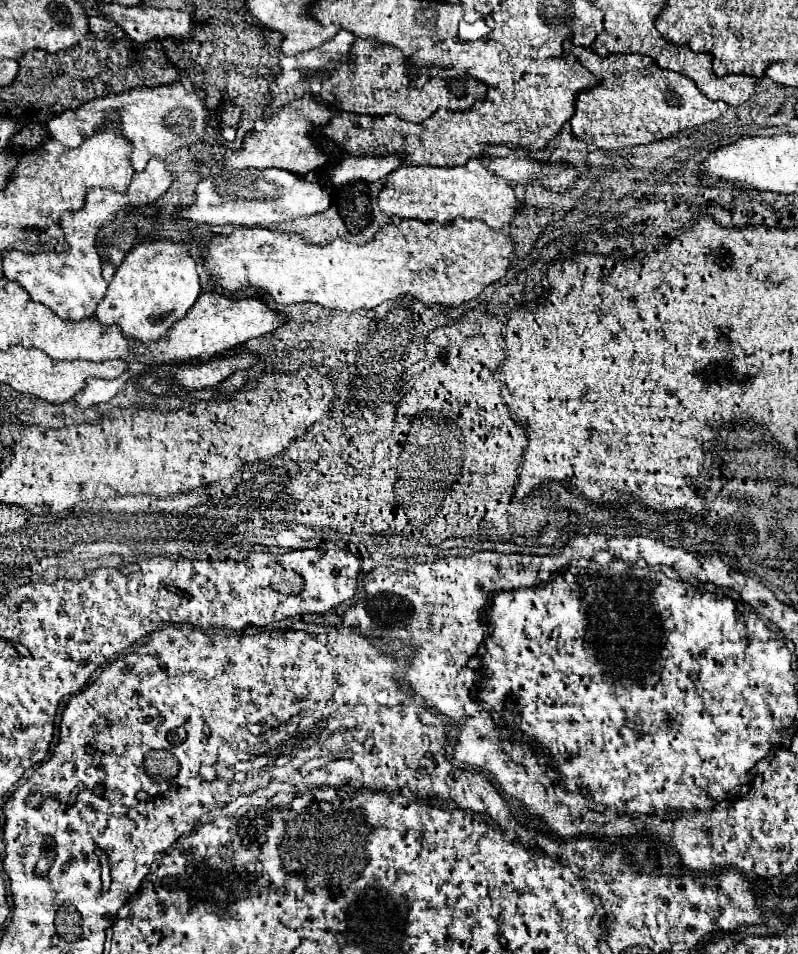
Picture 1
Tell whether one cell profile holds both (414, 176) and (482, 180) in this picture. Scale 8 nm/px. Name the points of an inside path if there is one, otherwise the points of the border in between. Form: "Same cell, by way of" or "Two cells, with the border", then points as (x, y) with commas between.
Same cell, by way of (443, 175)

